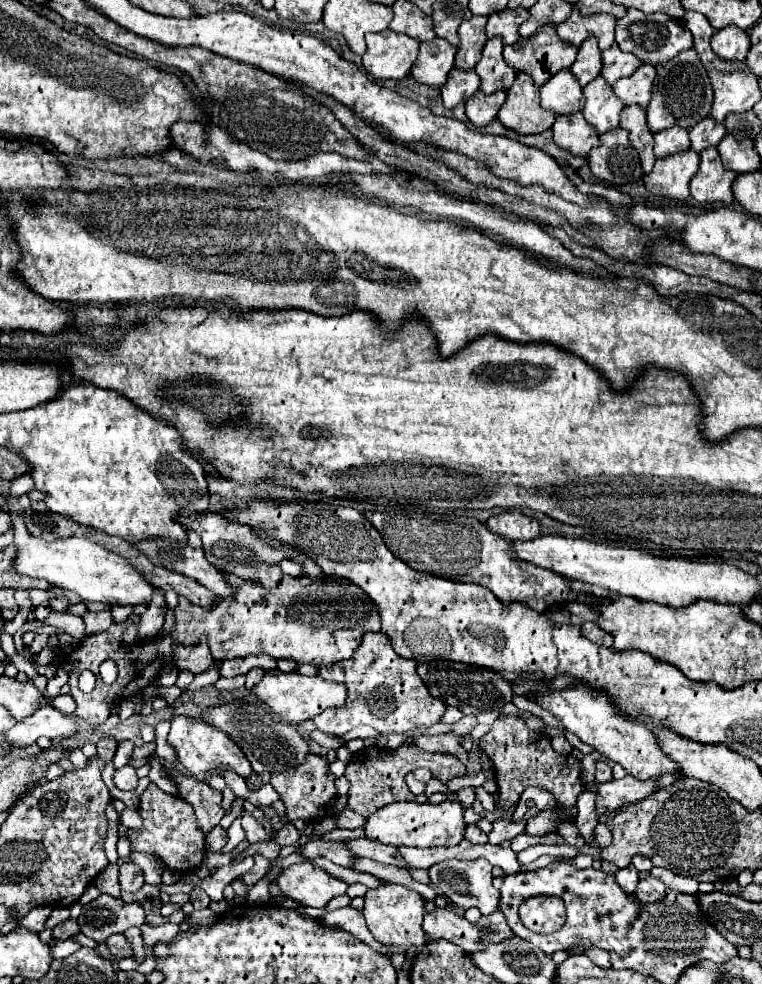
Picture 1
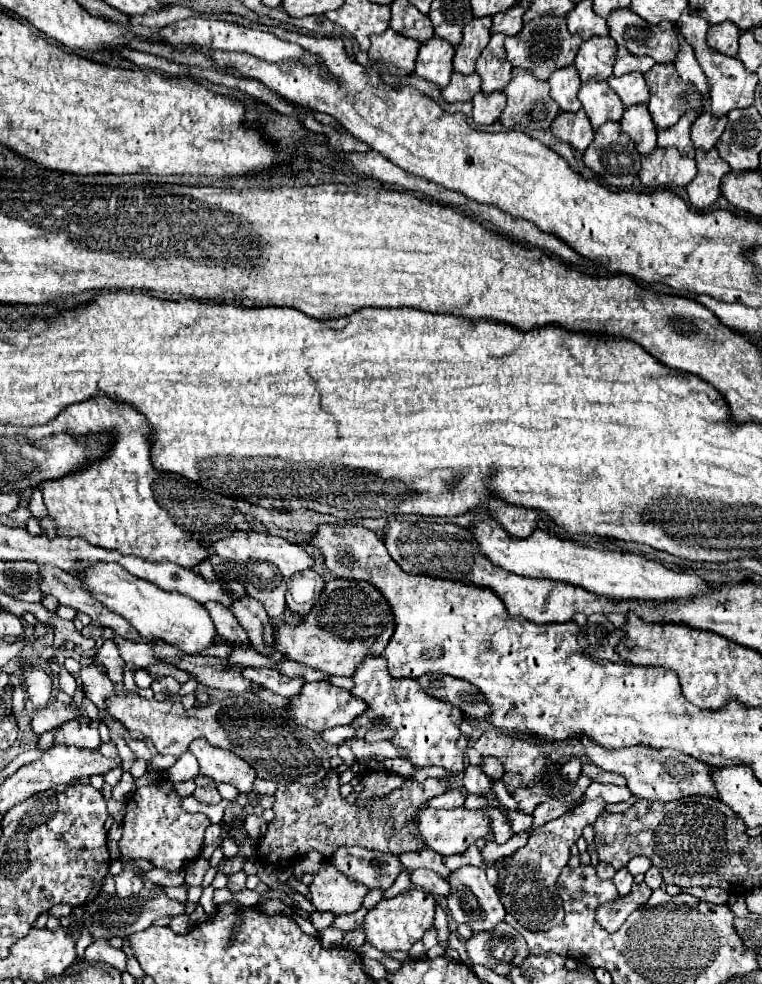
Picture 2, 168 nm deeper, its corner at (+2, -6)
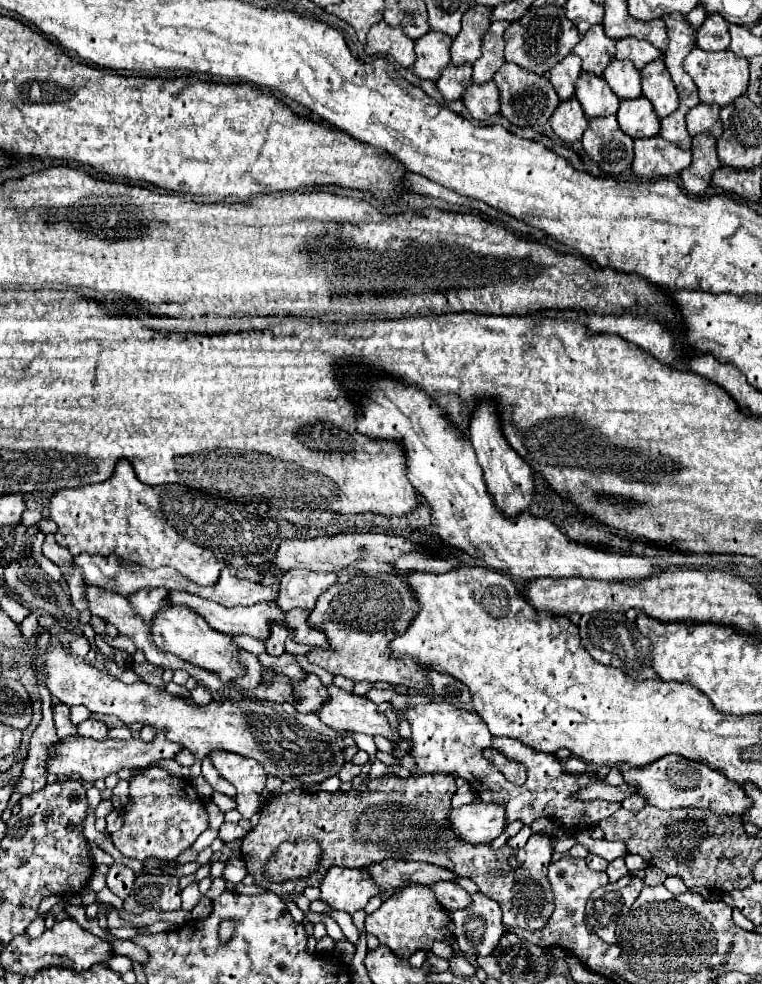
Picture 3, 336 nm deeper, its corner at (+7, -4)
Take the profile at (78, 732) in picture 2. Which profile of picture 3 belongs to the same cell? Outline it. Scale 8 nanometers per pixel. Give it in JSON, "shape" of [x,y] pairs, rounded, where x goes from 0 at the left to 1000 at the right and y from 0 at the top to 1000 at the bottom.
{"shape":[[[115,731],[110,735],[102,737],[102,745],[108,749],[121,749],[121,751],[136,751],[142,747],[142,739],[134,735],[134,733],[126,733],[126,731]]]}

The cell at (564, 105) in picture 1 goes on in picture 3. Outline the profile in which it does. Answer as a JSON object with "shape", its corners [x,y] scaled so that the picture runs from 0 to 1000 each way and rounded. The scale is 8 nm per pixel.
{"shape":[[[756,54],[743,56],[724,72],[722,72],[722,82],[738,103],[748,101],[753,97],[753,84],[761,76],[761,58]]]}

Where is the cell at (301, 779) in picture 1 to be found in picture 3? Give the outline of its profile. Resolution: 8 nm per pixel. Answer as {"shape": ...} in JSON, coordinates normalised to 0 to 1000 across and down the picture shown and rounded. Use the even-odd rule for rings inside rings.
{"shape":[[[554,786],[535,792],[504,788],[486,793],[457,805],[407,806],[386,802],[349,814],[341,822],[339,838],[318,853],[315,861],[325,887],[333,891],[333,899],[362,910],[396,910],[407,899],[420,901],[425,889],[438,879],[472,883],[507,873],[556,875],[591,883],[601,891],[619,893],[638,912],[646,912],[656,920],[664,944],[714,944],[727,926],[724,901],[717,893],[727,853],[698,849],[685,863],[672,863],[667,859],[646,863],[640,857],[614,859],[593,845],[588,834],[593,822],[591,814],[598,806],[593,788]],[[394,851],[415,851],[423,857],[425,873],[417,885],[402,893],[383,893],[375,897],[346,895],[344,885],[352,871],[367,861],[367,857],[388,855]]]}

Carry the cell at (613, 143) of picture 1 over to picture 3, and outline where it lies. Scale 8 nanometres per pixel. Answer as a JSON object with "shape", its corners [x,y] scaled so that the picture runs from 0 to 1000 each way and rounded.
{"shape":[[[808,117],[772,121],[764,147],[793,178],[814,178],[832,162],[829,141],[814,131]]]}

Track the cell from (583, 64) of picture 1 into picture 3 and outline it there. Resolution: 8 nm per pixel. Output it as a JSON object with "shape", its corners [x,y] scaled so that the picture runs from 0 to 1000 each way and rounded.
{"shape":[[[777,25],[753,48],[753,54],[764,60],[764,72],[790,76],[808,56],[808,42],[793,34],[790,25]]]}

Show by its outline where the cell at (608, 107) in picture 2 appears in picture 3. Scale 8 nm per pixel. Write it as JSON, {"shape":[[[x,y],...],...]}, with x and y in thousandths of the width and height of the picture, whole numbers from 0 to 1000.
{"shape":[[[766,72],[756,82],[756,101],[761,103],[772,121],[806,117],[814,105],[814,101],[803,95],[801,86],[790,78]]]}

